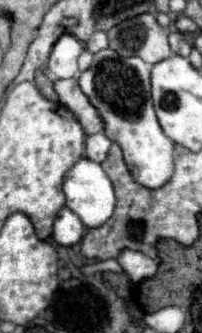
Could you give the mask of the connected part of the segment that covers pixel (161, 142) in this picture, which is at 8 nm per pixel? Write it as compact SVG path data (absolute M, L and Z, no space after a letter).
M103 49L93 55L93 65L81 73L79 87L89 97L91 105L97 109L101 123L103 123L103 133L123 149L123 159L131 171L131 177L145 189L159 189L173 175L173 145L175 143L163 133L163 129L155 117L155 109L153 109L153 101L151 101L149 73L151 73L151 65L147 65L143 59L119 57L113 49Z

